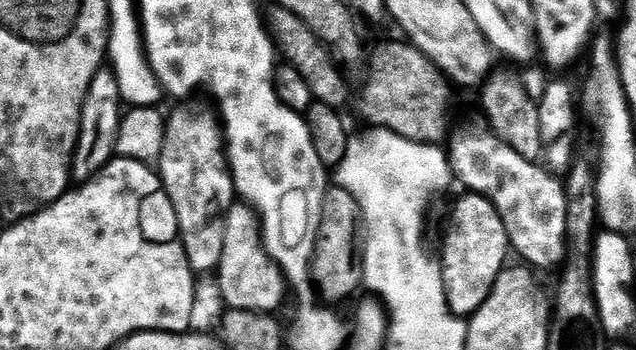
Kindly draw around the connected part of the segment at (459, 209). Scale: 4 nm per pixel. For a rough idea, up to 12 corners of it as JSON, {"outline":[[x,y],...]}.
{"outline":[[490,196],[453,211],[449,269],[458,312],[486,308],[513,249]]}

